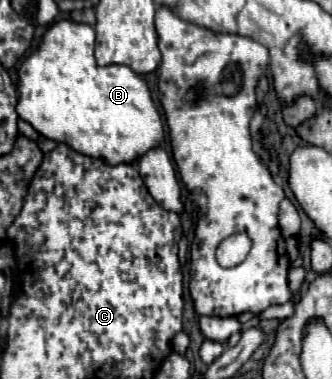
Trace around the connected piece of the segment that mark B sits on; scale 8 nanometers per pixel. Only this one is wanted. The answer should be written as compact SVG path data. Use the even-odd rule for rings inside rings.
M59 20L47 28L37 50L25 58L19 68L19 100L17 114L29 122L41 136L55 142L65 142L77 152L91 158L101 158L107 164L135 162L147 150L163 142L161 116L151 100L147 84L127 66L97 66L95 56L95 30L89 24L77 24L73 20Z

